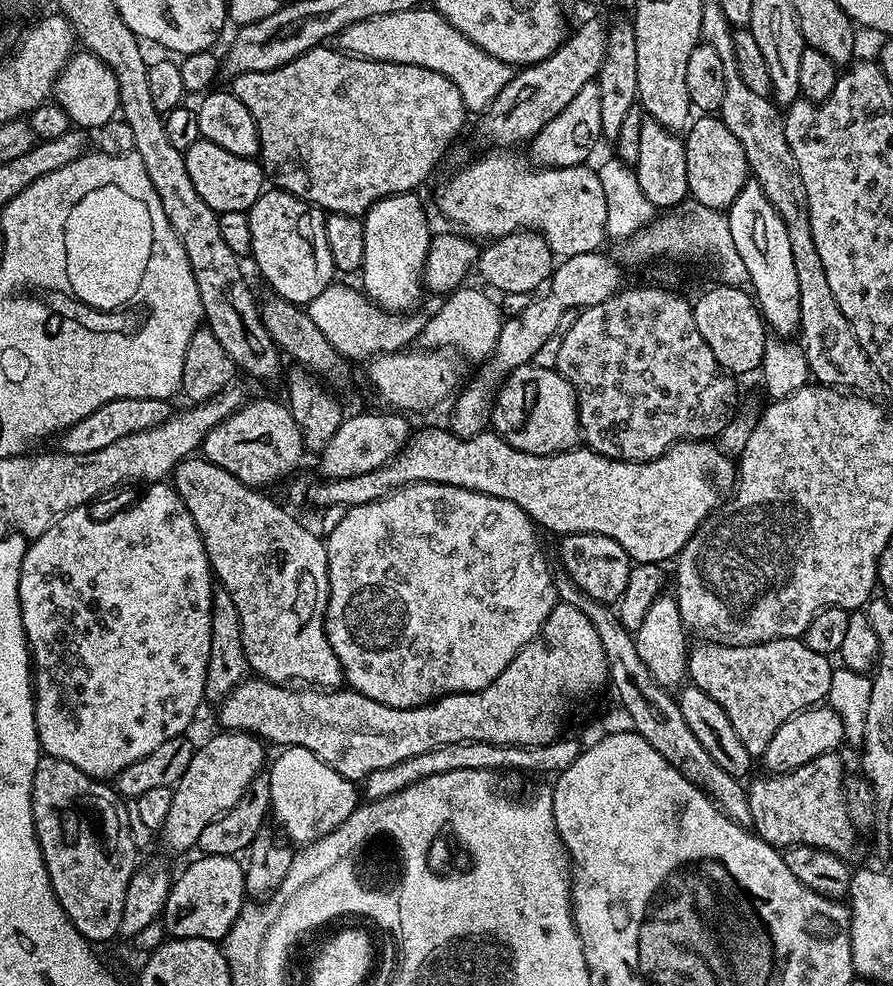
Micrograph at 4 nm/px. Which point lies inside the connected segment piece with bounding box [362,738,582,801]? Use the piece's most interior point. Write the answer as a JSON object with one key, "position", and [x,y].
{"position":[556,757]}

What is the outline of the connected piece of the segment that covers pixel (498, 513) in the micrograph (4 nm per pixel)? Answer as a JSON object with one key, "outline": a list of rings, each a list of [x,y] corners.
{"outline":[[[407,484],[405,488],[397,488],[396,491],[391,492],[388,496],[383,496],[380,500],[366,502],[362,506],[349,508],[343,515],[344,517],[333,526],[332,533],[326,536],[328,546],[328,609],[324,615],[324,629],[328,635],[330,646],[334,650],[334,654],[338,654],[338,662],[340,663],[340,669],[344,672],[347,687],[353,692],[361,692],[366,698],[374,698],[374,702],[382,702],[386,706],[394,706],[395,708],[418,708],[421,704],[429,703],[433,697],[446,696],[449,692],[482,691],[486,686],[490,686],[490,682],[494,682],[494,678],[498,678],[498,674],[502,674],[502,670],[506,670],[506,666],[510,666],[512,659],[538,635],[540,629],[548,621],[548,615],[552,613],[552,609],[558,603],[553,584],[553,573],[548,573],[548,566],[544,562],[543,554],[540,553],[540,544],[536,541],[536,532],[538,533],[537,525],[533,524],[530,517],[517,504],[509,500],[494,498],[493,496],[485,495],[484,492],[474,492],[465,488],[459,488],[458,486],[446,486],[445,484]]]}

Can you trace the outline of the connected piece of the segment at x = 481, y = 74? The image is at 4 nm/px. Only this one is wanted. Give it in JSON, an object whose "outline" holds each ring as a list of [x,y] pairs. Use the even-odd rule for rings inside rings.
{"outline":[[[432,6],[411,8],[389,16],[354,22],[354,26],[346,26],[346,30],[340,33],[338,44],[343,51],[360,56],[363,60],[413,64],[450,78],[450,82],[458,86],[458,94],[462,94],[462,102],[469,113],[482,114],[486,111],[514,75],[513,65],[486,54],[486,50],[450,26],[450,22]]]}

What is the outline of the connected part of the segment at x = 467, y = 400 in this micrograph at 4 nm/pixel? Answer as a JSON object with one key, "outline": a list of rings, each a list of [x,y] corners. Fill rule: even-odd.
{"outline":[[[550,290],[544,297],[526,305],[516,316],[505,319],[494,352],[479,367],[481,370],[478,376],[455,397],[457,400],[454,404],[454,414],[448,426],[456,436],[469,440],[485,431],[491,423],[492,406],[499,387],[514,370],[531,363],[536,358],[534,356],[539,351],[541,353],[547,347],[549,340],[559,333],[558,328],[562,320],[565,321],[568,311],[564,308],[564,300],[556,300],[556,296],[560,296],[560,292]]]}

